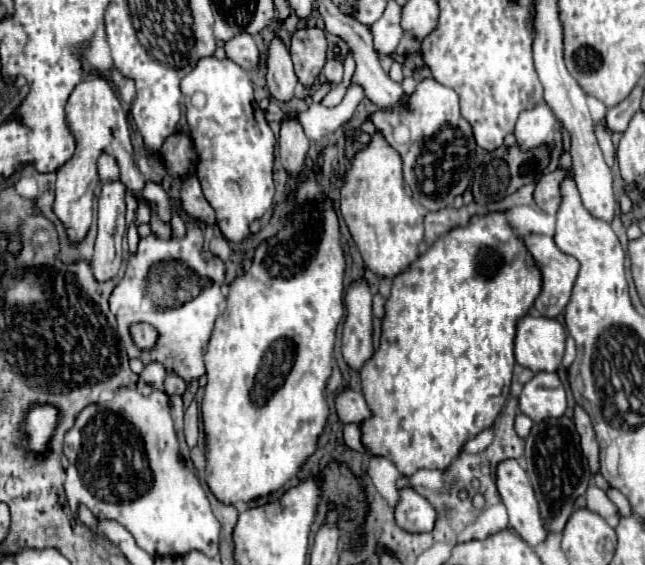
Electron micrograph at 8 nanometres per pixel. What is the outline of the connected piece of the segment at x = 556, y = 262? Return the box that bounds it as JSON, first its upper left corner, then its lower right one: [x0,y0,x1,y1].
[521,234,579,318]

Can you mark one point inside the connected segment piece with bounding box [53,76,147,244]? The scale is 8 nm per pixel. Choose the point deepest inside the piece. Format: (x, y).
(94, 113)

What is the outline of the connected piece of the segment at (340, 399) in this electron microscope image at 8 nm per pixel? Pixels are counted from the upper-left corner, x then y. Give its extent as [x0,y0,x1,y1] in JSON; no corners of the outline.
[335,388,371,424]

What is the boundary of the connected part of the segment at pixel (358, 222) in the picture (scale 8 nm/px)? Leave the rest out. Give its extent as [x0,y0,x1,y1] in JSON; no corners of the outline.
[341,130,423,278]

